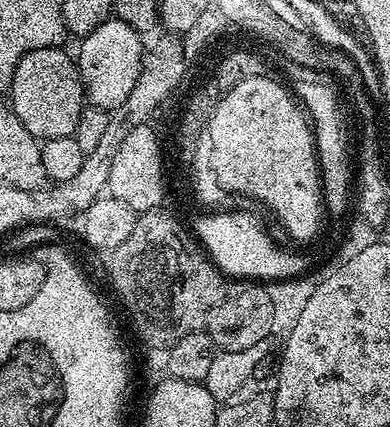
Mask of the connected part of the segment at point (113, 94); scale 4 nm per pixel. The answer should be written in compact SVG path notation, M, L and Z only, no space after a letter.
M108 19L100 23L95 30L82 38L78 43L77 64L79 77L83 80L83 91L88 106L96 109L112 110L121 107L137 84L137 75L145 52L144 38L129 23Z

